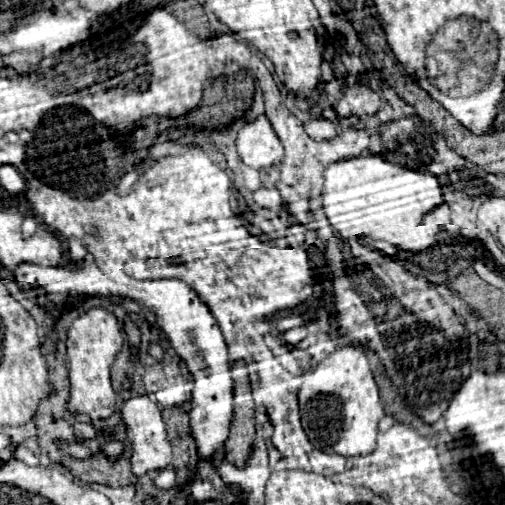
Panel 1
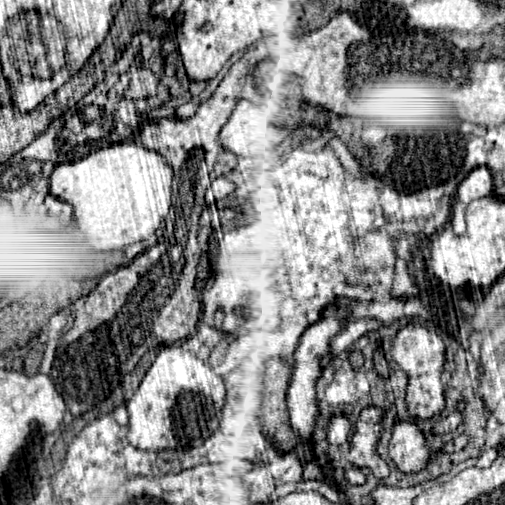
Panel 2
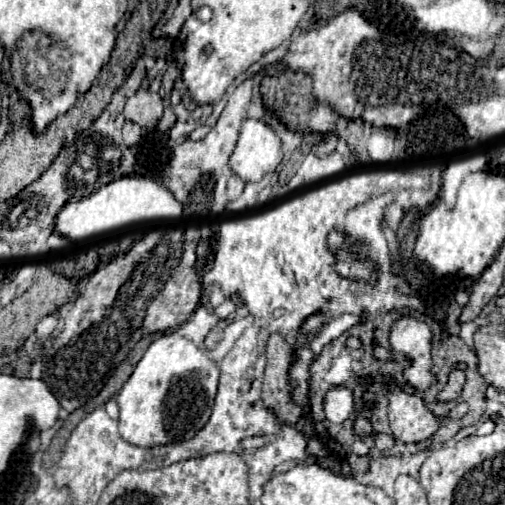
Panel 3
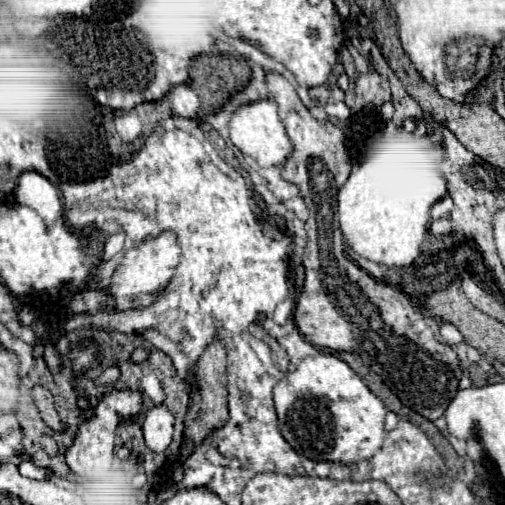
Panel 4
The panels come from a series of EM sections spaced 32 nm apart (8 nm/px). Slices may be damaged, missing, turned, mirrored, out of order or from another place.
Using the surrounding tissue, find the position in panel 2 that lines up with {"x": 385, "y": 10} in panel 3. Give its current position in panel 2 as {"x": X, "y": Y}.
{"x": 376, "y": 10}

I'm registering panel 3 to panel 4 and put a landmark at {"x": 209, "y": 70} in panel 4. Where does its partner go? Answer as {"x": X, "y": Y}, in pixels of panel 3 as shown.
{"x": 296, "y": 82}

